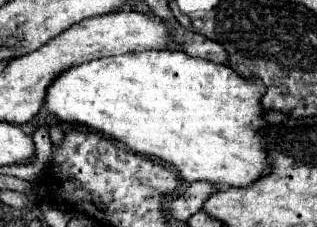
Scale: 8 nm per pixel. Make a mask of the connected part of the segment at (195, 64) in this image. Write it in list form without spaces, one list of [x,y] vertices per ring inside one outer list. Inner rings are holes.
[[[146,50],[146,52],[128,52],[128,54],[120,54],[120,56],[108,56],[108,58],[84,62],[82,66],[76,66],[76,68],[62,72],[48,88],[44,108],[62,122],[68,122],[74,126],[88,126],[90,130],[104,132],[106,136],[126,144],[136,154],[156,156],[168,164],[172,164],[176,168],[176,172],[180,174],[180,178],[186,182],[208,180],[208,182],[218,184],[220,188],[228,188],[228,186],[238,186],[238,188],[244,186],[246,188],[248,184],[252,184],[252,180],[256,180],[256,176],[264,176],[264,172],[268,172],[268,152],[264,152],[264,142],[260,140],[260,132],[264,132],[264,122],[262,122],[264,108],[260,106],[262,94],[264,94],[264,84],[260,84],[258,80],[248,80],[248,78],[240,76],[236,70],[232,70],[226,64],[216,64],[216,62],[202,60],[202,58],[192,58],[182,50]]]

